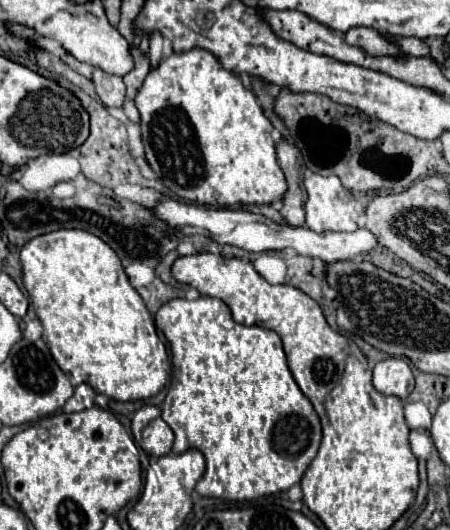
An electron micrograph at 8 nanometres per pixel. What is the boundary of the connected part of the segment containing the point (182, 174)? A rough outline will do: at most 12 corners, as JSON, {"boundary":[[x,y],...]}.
{"boundary":[[208,50],[150,70],[146,158],[214,208],[286,194],[272,124]]}

